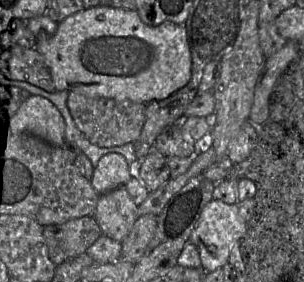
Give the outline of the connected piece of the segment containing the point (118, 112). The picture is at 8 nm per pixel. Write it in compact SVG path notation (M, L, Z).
M69 92L67 106L77 128L93 145L100 148L134 143L139 138L146 120L146 105L130 100L88 97Z

